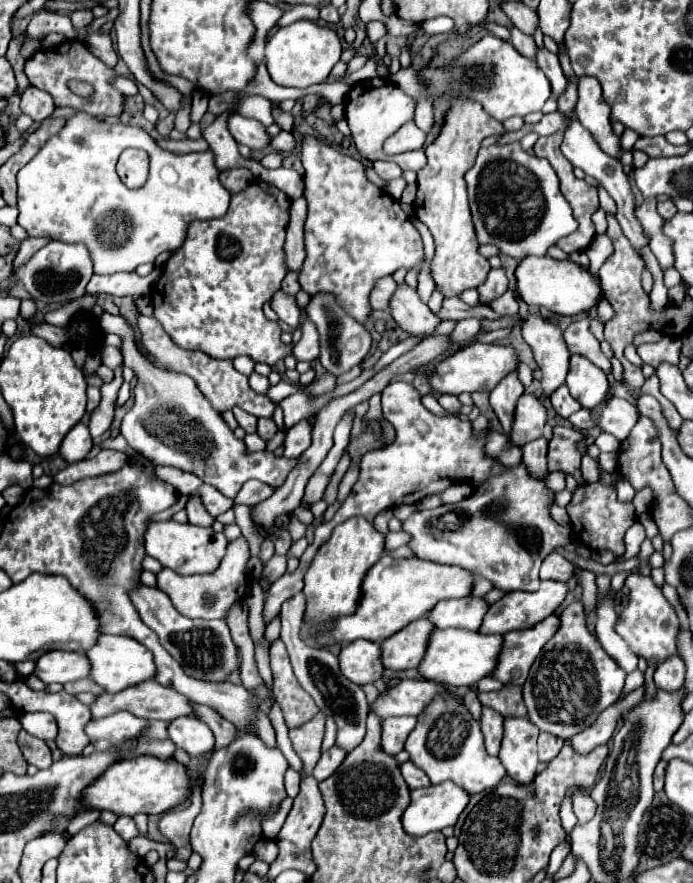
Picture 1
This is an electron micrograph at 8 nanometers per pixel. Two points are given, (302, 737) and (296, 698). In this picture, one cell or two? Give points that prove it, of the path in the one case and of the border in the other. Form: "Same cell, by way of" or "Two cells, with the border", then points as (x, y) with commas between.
Two cells, with the border (289, 730), (302, 727), (302, 725), (305, 725), (306, 723), (308, 723), (308, 721), (311, 721), (319, 712)

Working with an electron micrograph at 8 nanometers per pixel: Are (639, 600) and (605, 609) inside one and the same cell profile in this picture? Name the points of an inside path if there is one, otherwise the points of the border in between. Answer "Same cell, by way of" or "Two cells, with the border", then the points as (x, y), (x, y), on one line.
Two cells, with the border (618, 619), (615, 626), (616, 633), (628, 642), (632, 653), (639, 656)

